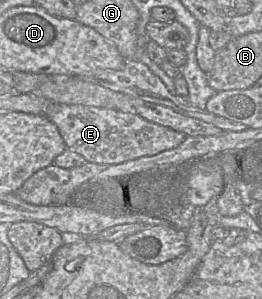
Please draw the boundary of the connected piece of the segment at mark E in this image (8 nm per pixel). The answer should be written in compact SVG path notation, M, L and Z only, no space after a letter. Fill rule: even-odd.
M78 104L48 105L47 117L58 127L66 147L97 164L120 164L179 146L186 135L144 118L108 108Z

